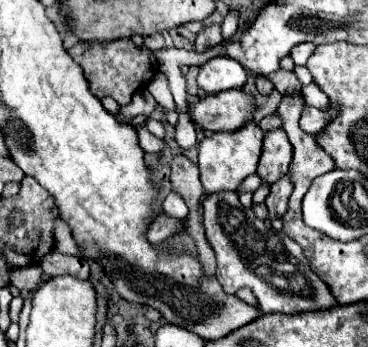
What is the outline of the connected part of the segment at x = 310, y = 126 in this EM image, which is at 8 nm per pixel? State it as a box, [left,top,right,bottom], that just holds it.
[300,104,336,136]

